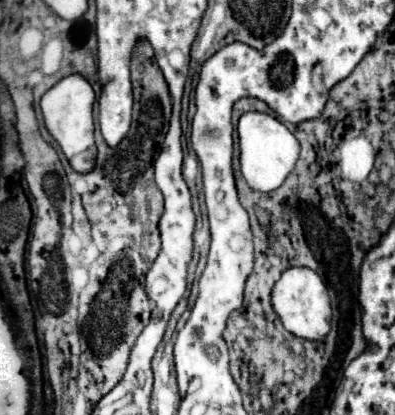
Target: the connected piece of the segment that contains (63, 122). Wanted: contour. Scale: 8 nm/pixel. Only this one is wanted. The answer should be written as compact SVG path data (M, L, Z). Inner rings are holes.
M81 74L65 76L41 98L41 110L47 130L59 142L63 154L67 156L75 172L91 172L95 168L97 146L93 138L93 102L95 102L93 88Z

